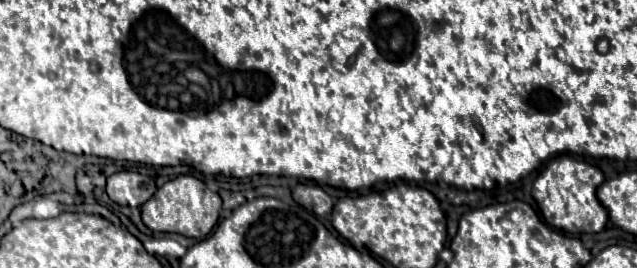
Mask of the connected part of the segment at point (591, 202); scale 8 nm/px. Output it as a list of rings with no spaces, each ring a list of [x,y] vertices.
[[[555,156],[547,162],[545,170],[533,184],[533,198],[551,228],[565,230],[569,234],[595,234],[601,232],[609,220],[605,206],[597,200],[597,186],[605,180],[603,172],[573,156]]]

